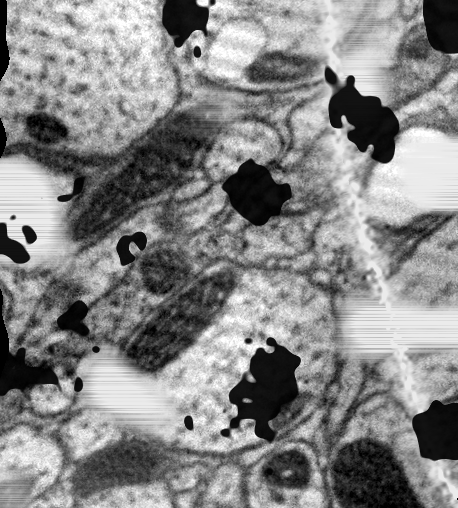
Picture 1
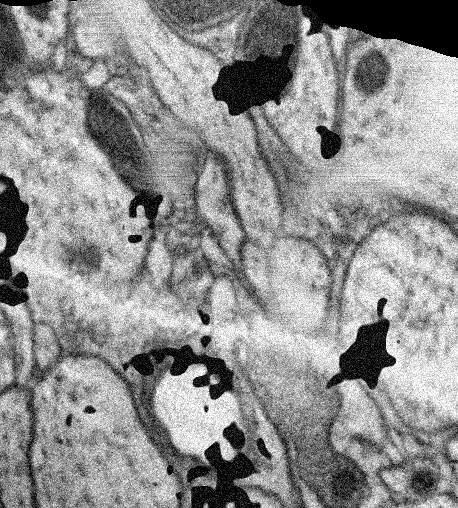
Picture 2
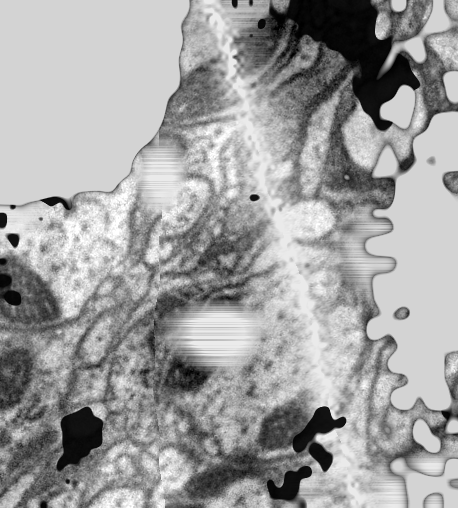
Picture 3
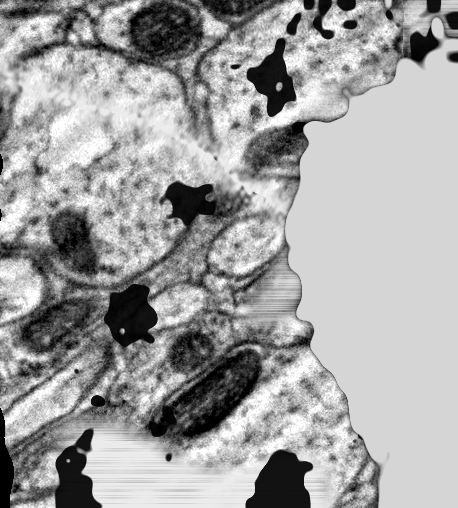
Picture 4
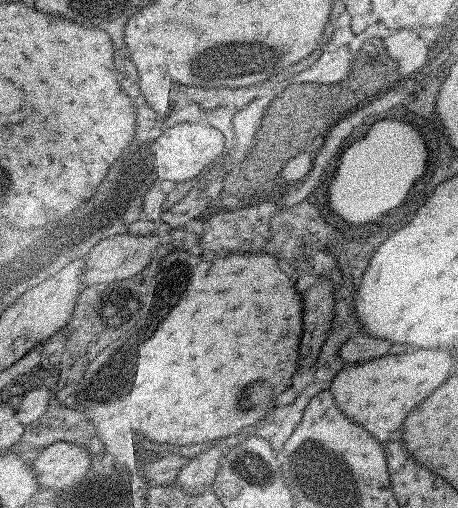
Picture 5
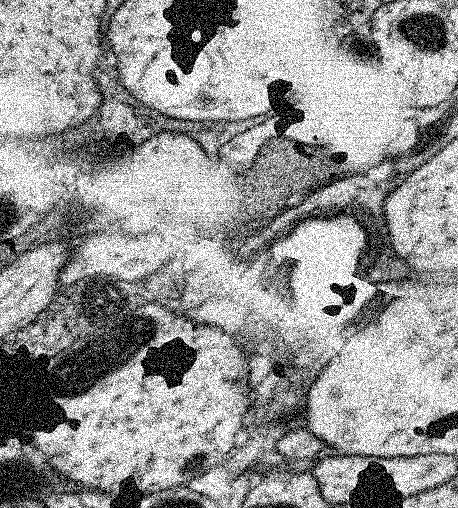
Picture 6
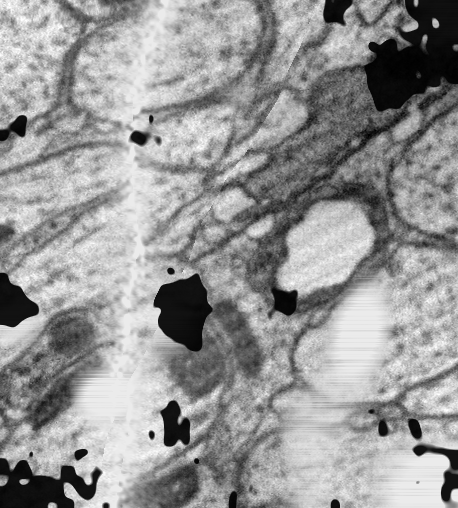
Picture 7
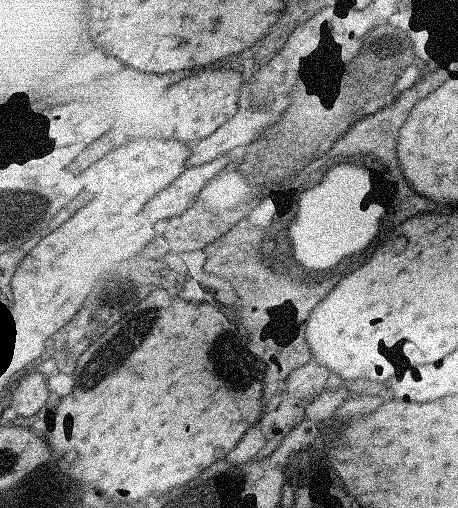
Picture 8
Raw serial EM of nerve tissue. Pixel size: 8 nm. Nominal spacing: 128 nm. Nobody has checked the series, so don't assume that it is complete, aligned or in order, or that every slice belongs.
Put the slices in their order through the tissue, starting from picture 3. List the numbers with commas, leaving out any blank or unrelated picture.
3, 4, 5, 1, 6, 2, 8, 7

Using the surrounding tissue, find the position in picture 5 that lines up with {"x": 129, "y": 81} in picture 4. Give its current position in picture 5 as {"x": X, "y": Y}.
{"x": 71, "y": 45}

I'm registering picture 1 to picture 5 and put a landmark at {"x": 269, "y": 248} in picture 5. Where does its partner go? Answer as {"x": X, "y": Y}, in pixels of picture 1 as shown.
{"x": 324, "y": 256}

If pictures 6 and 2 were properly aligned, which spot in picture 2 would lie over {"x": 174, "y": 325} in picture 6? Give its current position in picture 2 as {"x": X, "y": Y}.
{"x": 150, "y": 237}

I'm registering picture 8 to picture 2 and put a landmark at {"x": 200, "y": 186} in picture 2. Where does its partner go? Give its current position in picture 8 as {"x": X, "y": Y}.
{"x": 149, "y": 259}

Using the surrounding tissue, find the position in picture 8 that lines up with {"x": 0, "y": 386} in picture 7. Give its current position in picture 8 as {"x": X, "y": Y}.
{"x": 40, "y": 352}

